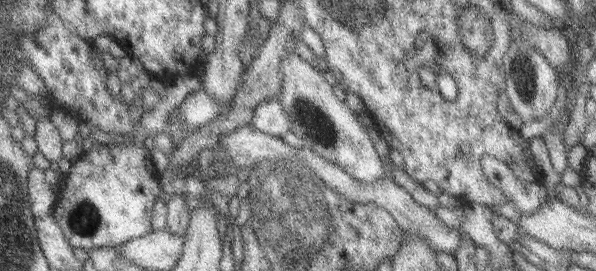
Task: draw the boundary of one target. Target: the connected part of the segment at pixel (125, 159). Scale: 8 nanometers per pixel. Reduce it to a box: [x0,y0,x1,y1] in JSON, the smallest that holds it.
[52,76,202,252]

